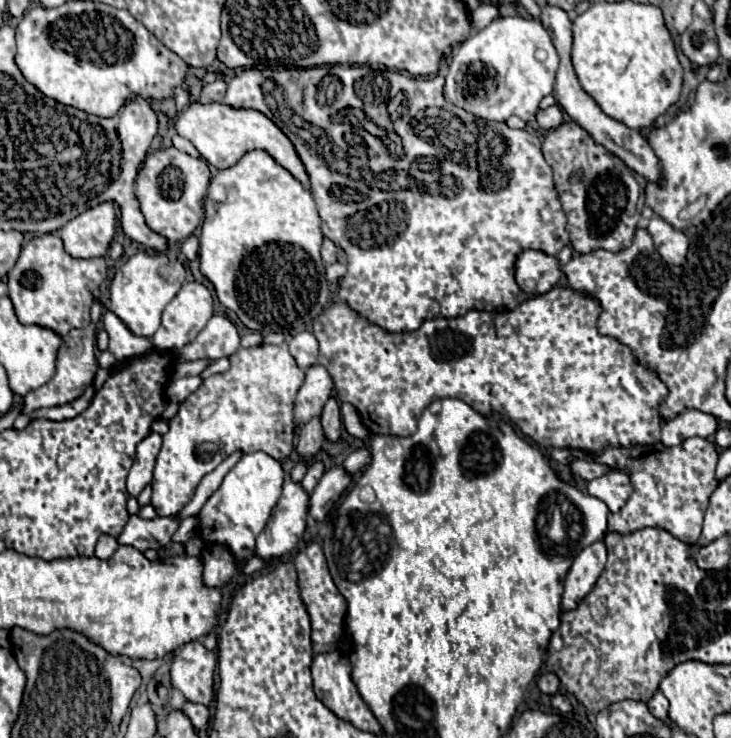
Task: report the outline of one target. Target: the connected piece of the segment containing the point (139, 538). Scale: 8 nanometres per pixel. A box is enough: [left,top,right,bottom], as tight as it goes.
[118,515,180,553]

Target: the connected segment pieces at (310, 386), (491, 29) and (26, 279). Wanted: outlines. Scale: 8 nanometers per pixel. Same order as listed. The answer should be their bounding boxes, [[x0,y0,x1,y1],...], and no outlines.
[[294,363,334,423],[444,17,558,123],[8,233,106,335]]

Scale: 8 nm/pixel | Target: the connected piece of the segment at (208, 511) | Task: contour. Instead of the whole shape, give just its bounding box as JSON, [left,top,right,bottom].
[198,453,284,559]

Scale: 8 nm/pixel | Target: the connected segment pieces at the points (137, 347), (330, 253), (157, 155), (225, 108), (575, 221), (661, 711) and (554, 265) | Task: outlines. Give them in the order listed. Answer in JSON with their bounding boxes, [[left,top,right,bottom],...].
[[104,313,154,361],[322,237,338,263],[136,145,210,243],[174,103,310,189],[542,121,642,253],[648,689,668,721],[516,251,562,295]]

